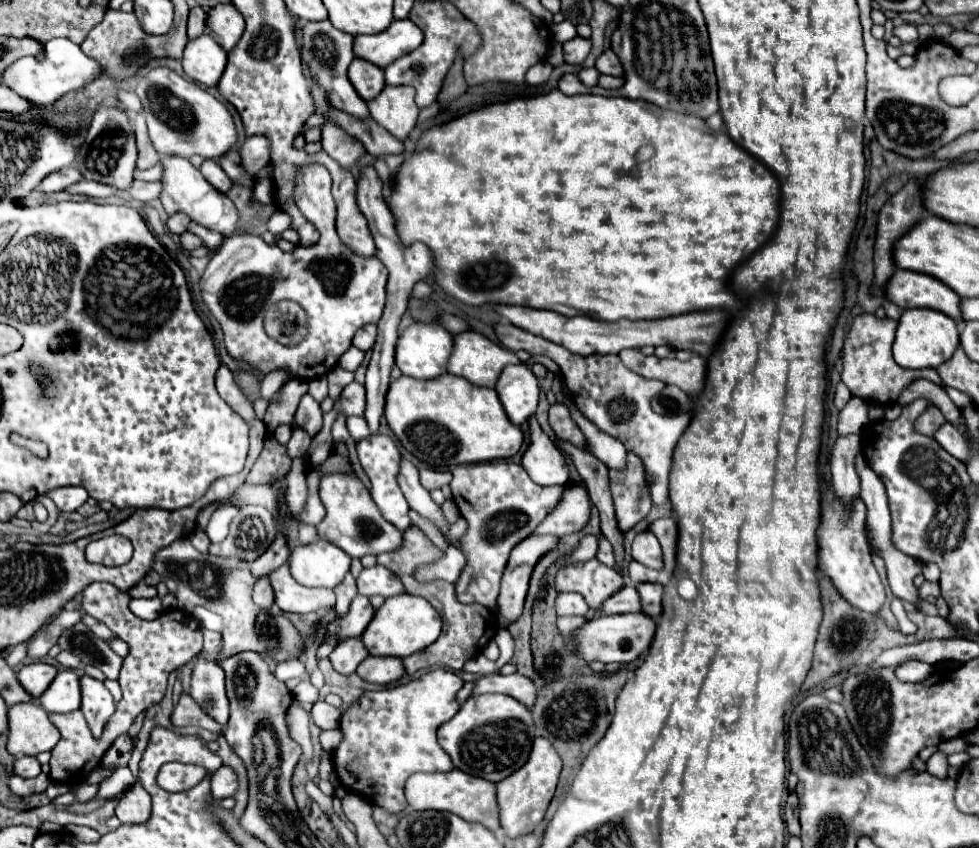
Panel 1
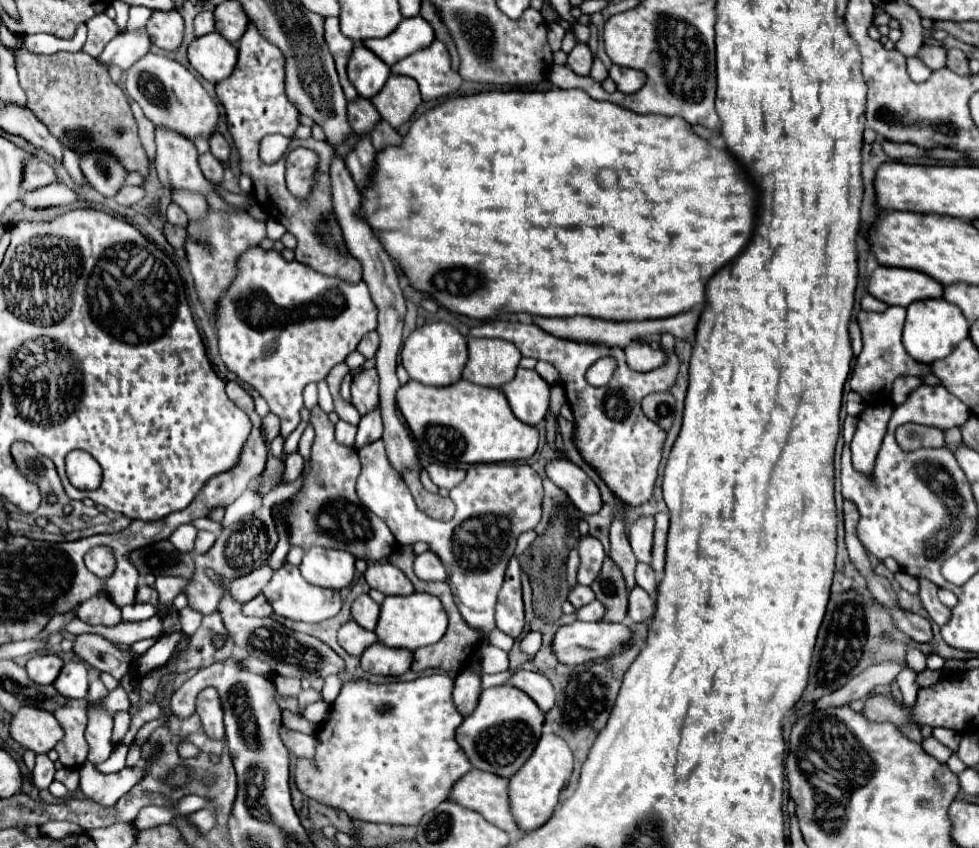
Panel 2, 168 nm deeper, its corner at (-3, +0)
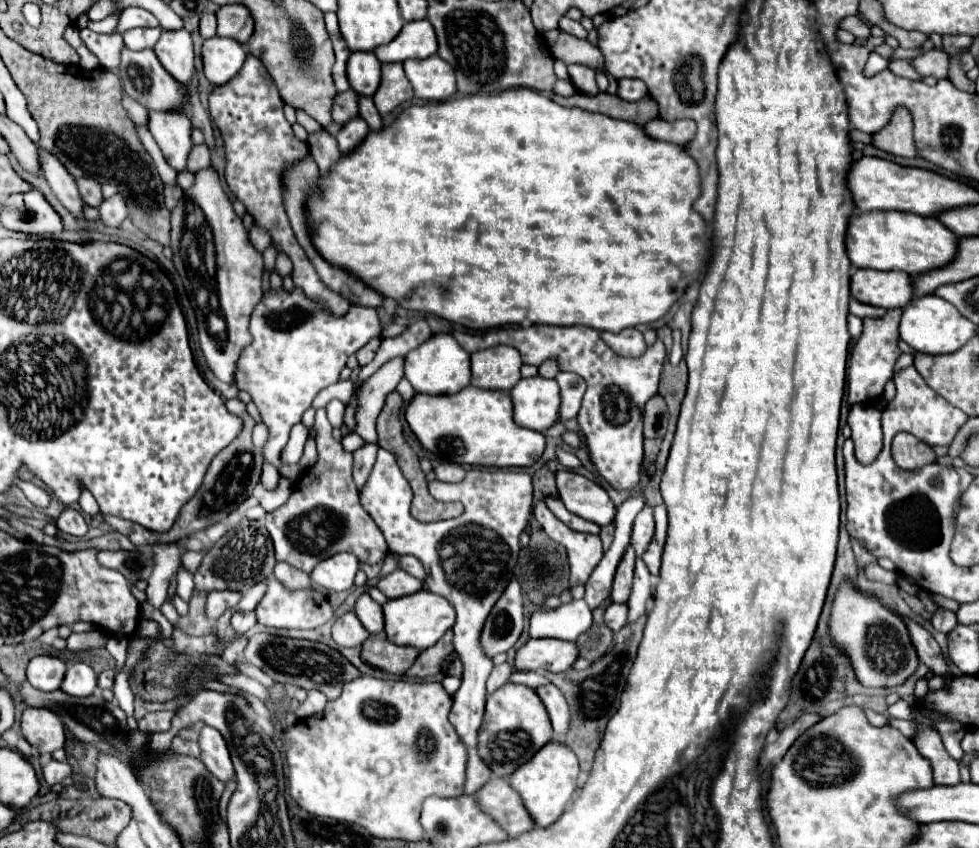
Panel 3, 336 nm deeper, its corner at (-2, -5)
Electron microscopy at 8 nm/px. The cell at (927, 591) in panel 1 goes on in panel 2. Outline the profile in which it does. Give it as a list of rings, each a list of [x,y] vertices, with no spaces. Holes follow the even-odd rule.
[[[902,570],[896,572],[894,576],[896,581],[904,590],[911,594],[919,593],[919,580],[917,578],[904,573]]]

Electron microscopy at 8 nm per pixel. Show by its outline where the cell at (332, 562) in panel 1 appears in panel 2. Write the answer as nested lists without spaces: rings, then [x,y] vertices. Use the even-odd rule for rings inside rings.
[[[314,547],[304,553],[300,563],[302,577],[318,587],[344,589],[354,577],[354,557],[348,551]]]

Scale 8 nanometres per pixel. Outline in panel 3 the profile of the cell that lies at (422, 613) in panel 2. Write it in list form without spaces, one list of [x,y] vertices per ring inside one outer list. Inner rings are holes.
[[[419,590],[415,594],[389,600],[383,606],[383,612],[385,612],[387,638],[399,646],[413,646],[417,650],[425,650],[433,646],[455,624],[453,604],[447,598],[437,596],[429,590]]]

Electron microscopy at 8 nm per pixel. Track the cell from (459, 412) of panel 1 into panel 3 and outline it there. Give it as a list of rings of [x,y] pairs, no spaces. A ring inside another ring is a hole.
[[[467,386],[453,396],[415,394],[405,410],[405,418],[419,442],[439,458],[455,464],[477,466],[531,466],[545,450],[545,436],[521,428],[513,420],[509,392]]]

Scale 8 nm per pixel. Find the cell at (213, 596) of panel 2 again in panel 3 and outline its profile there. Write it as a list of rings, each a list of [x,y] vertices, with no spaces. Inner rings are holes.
[[[247,520],[239,526],[233,526],[227,534],[223,534],[205,554],[201,566],[195,572],[195,588],[203,592],[211,590],[233,590],[245,592],[247,588],[267,580],[273,574],[273,566],[277,564],[273,542],[263,526],[263,522]]]

